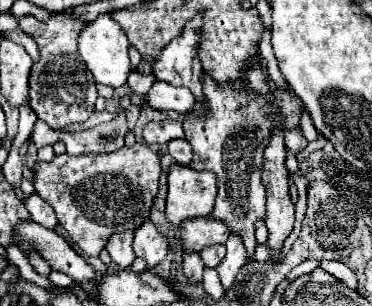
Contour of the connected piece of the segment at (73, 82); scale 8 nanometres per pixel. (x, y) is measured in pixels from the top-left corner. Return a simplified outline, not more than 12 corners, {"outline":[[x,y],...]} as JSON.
{"outline":[[25,16],[39,48],[29,106],[53,130],[85,122],[97,84],[77,50],[85,20]]}

